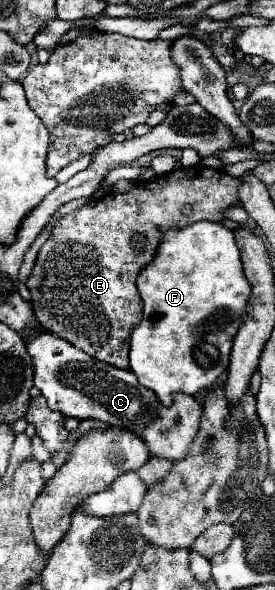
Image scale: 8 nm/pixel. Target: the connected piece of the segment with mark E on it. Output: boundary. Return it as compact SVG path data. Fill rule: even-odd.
M198 163L198 167L188 167L188 169L182 167L182 169L178 169L178 171L170 173L170 175L160 175L160 177L156 177L156 179L152 179L152 181L138 181L136 187L142 187L142 189L132 189L130 193L124 193L124 195L122 195L122 193L110 193L110 195L98 199L92 207L82 207L82 209L78 209L78 211L62 217L62 219L56 223L50 239L42 245L42 249L40 249L40 253L38 253L38 257L36 257L36 265L34 265L34 269L32 269L32 273L30 273L28 281L26 281L28 289L30 289L30 293L32 293L32 301L30 301L30 303L32 303L32 309L34 309L36 319L38 319L38 321L42 323L42 327L46 327L50 333L54 333L54 335L70 341L76 349L82 349L82 351L88 353L90 357L94 357L94 359L98 359L98 361L104 361L104 363L110 363L110 365L114 365L114 367L118 367L118 369L128 369L128 339L130 339L130 333L136 329L136 325L142 321L142 301L140 301L140 295L138 295L138 291L136 291L136 277L140 275L140 271L142 271L146 265L150 265L150 263L154 261L154 255L156 255L156 249L158 249L158 241L162 241L164 231L166 231L166 229L182 229L182 227L186 227L188 217L182 215L182 211L180 211L182 205L186 205L186 203L192 205L192 209L194 209L194 219L192 219L192 215L190 215L190 221L202 221L202 219L222 221L222 219L224 219L224 217L222 217L222 211L224 211L226 207L238 203L238 185L240 185L240 179L230 177L230 175L226 175L226 173L220 171L220 169L210 169L210 167L204 167L204 165ZM132 233L144 233L144 235L148 237L148 247L146 247L142 253L134 253L134 249L130 247L130 235L132 235Z

